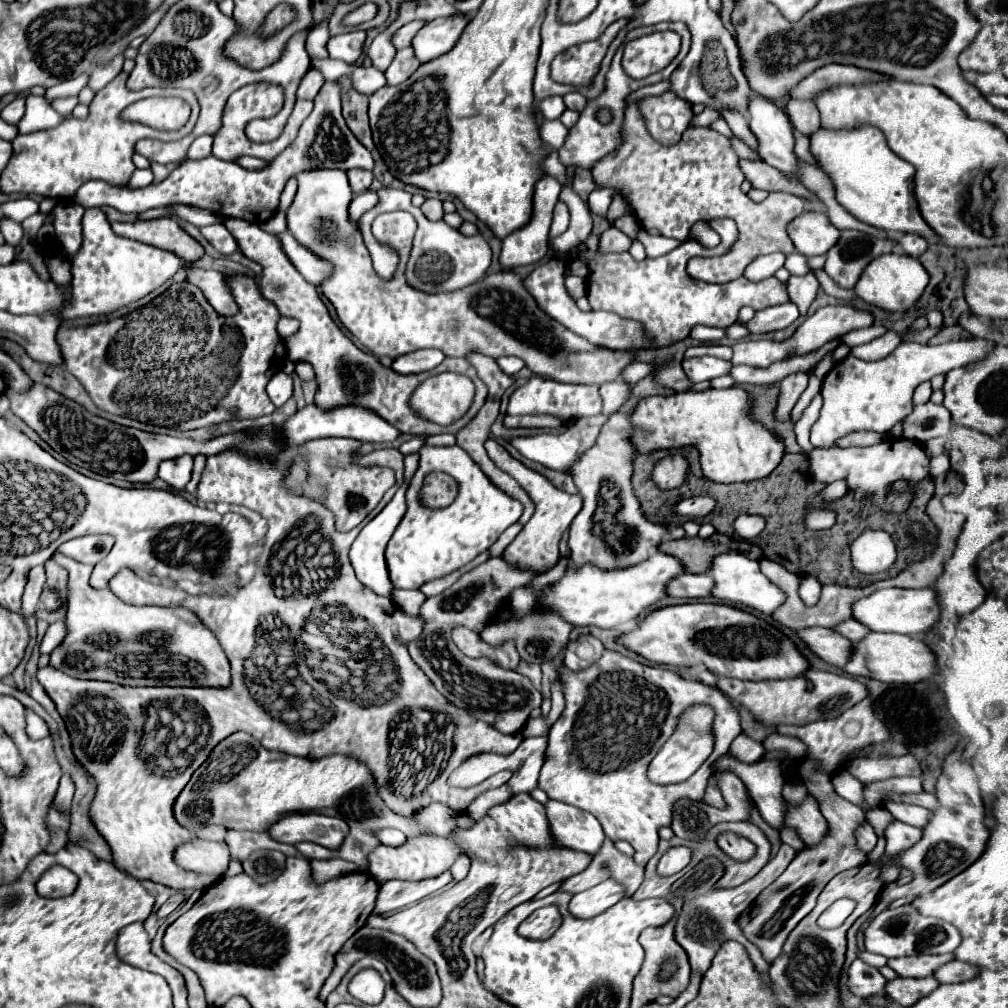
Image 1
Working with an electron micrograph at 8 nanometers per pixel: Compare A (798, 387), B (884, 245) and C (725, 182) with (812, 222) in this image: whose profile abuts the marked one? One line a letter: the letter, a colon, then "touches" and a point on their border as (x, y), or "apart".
A: apart
B: touches (834, 244)
C: touches (787, 225)

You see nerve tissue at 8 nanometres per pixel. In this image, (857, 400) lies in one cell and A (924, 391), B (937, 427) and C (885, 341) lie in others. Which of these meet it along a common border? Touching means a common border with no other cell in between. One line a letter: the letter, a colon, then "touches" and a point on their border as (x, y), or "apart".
A: touches (915, 389)
B: touches (909, 413)
C: touches (874, 360)

